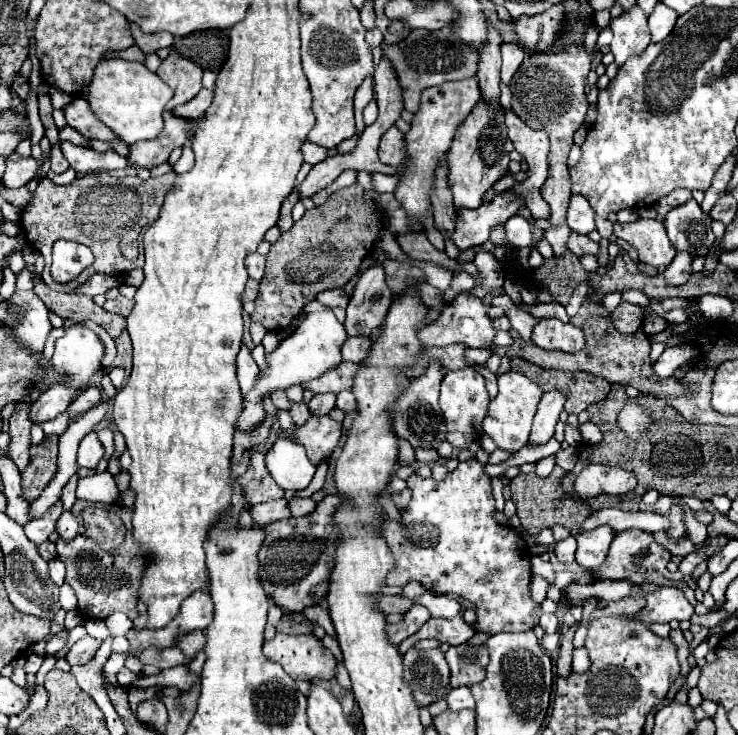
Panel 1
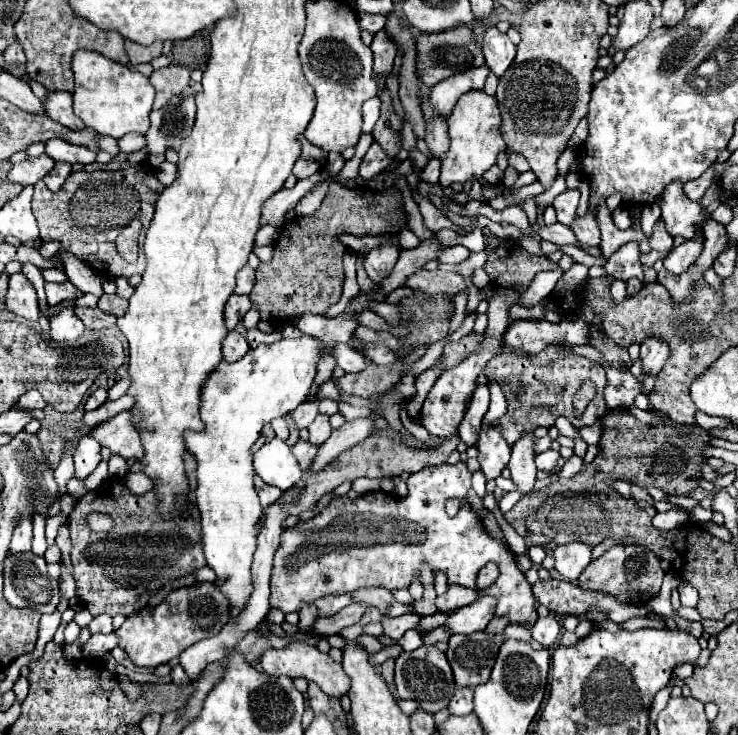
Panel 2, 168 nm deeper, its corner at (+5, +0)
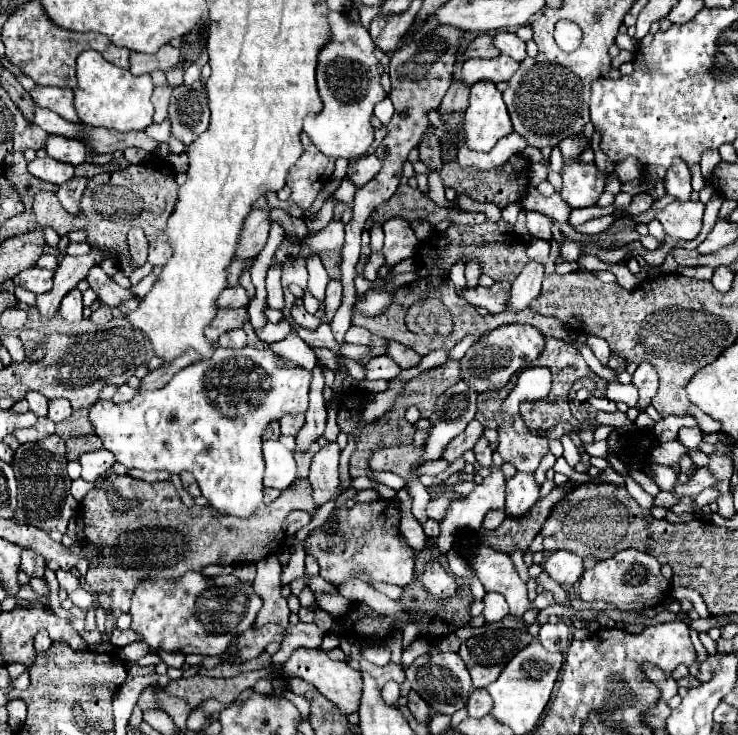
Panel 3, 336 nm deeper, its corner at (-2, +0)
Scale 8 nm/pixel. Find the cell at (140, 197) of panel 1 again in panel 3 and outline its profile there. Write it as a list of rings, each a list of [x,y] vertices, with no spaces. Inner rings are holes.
[[[152,158],[148,162],[134,164],[116,172],[98,174],[92,180],[88,180],[86,192],[80,200],[78,216],[70,216],[70,212],[66,212],[60,206],[54,192],[38,192],[34,196],[32,212],[42,226],[54,228],[60,236],[74,230],[86,230],[88,232],[86,242],[90,246],[100,246],[112,252],[112,256],[120,262],[132,260],[126,248],[126,234],[132,226],[140,226],[150,242],[148,262],[154,266],[164,266],[172,254],[164,232],[166,232],[166,218],[172,214],[176,204],[176,192],[178,192],[178,184],[170,164],[166,160]]]

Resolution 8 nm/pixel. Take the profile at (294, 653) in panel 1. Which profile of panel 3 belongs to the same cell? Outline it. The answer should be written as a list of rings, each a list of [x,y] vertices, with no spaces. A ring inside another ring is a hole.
[[[298,648],[292,652],[292,656],[282,666],[282,674],[286,678],[302,678],[310,684],[314,684],[328,700],[332,700],[342,714],[350,714],[358,710],[360,696],[362,696],[362,676],[358,670],[350,668],[346,662],[336,662],[326,656],[320,648]]]

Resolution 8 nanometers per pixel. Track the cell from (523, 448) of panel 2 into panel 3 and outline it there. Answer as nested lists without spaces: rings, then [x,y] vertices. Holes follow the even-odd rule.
[[[518,472],[506,484],[506,514],[522,516],[540,496],[540,486],[532,472]]]

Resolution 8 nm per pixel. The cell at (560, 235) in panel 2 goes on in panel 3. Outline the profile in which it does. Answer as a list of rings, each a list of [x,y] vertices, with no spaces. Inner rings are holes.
[[[526,212],[528,216],[528,232],[536,238],[542,238],[542,240],[550,240],[552,238],[552,226],[554,226],[554,220],[540,214],[540,212]]]

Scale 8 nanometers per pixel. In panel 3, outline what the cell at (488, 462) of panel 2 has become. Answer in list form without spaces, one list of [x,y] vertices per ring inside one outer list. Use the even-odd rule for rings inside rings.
[[[492,466],[490,474],[484,478],[480,486],[474,488],[472,494],[466,496],[464,502],[452,502],[446,518],[440,522],[440,536],[436,544],[440,554],[448,554],[452,550],[456,530],[482,526],[482,520],[488,510],[504,510],[506,508],[506,478],[500,466]]]

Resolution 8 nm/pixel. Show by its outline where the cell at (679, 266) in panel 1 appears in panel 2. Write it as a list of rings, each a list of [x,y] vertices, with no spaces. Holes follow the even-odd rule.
[[[695,236],[695,240],[691,238],[691,240],[683,242],[681,246],[677,246],[677,248],[665,258],[665,268],[667,268],[669,272],[673,272],[673,274],[681,274],[685,268],[689,268],[689,266],[697,260],[697,256],[699,256],[701,250],[703,250],[703,238]]]

